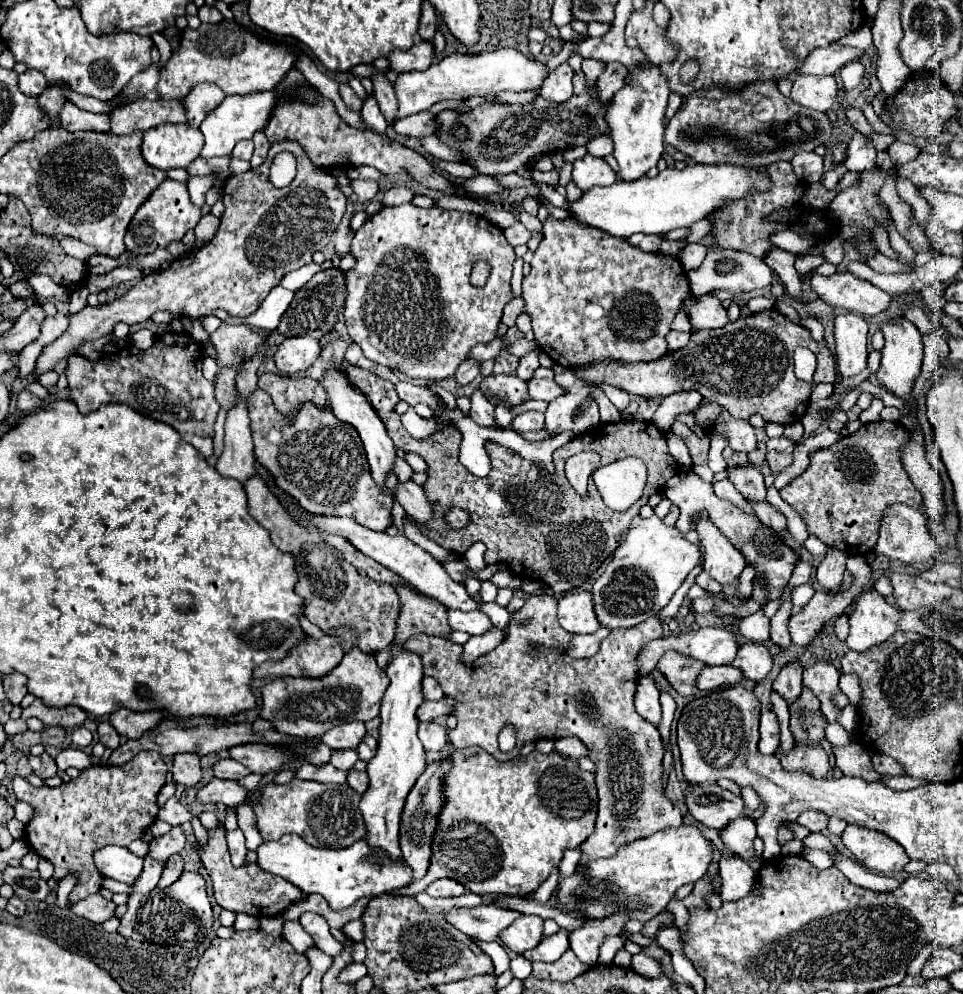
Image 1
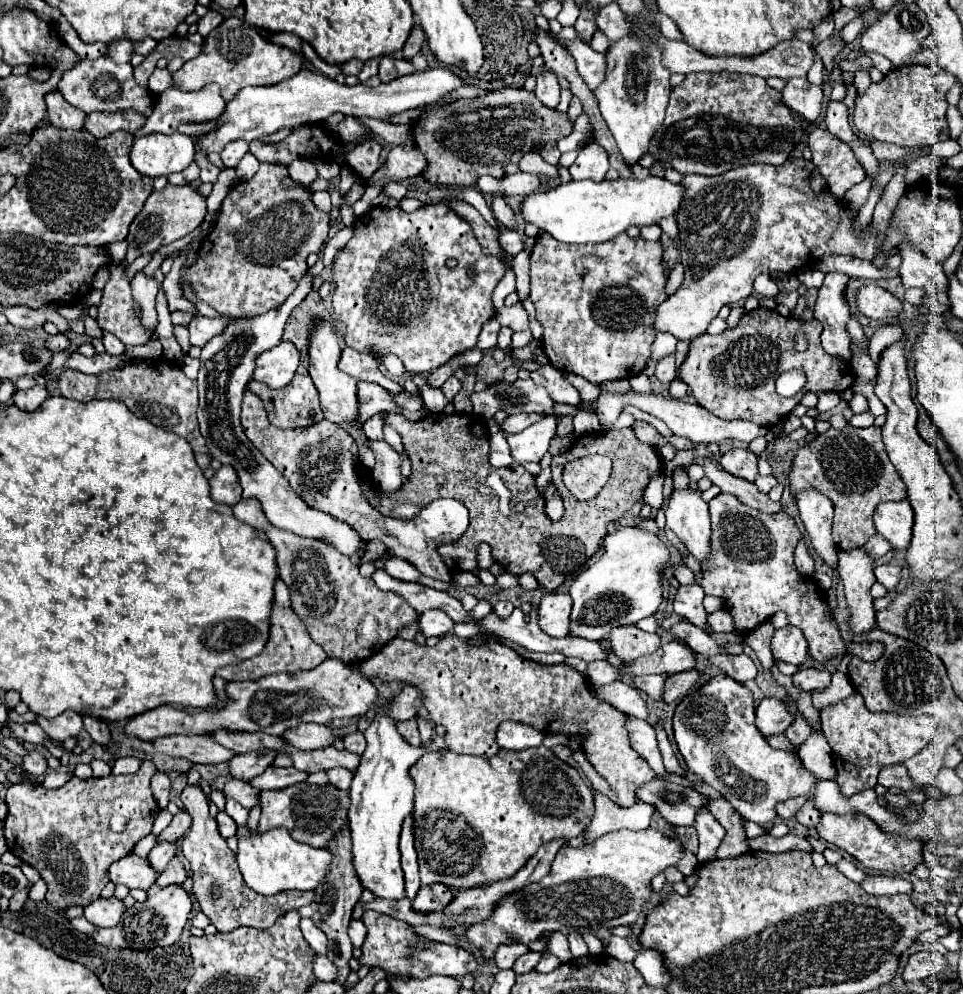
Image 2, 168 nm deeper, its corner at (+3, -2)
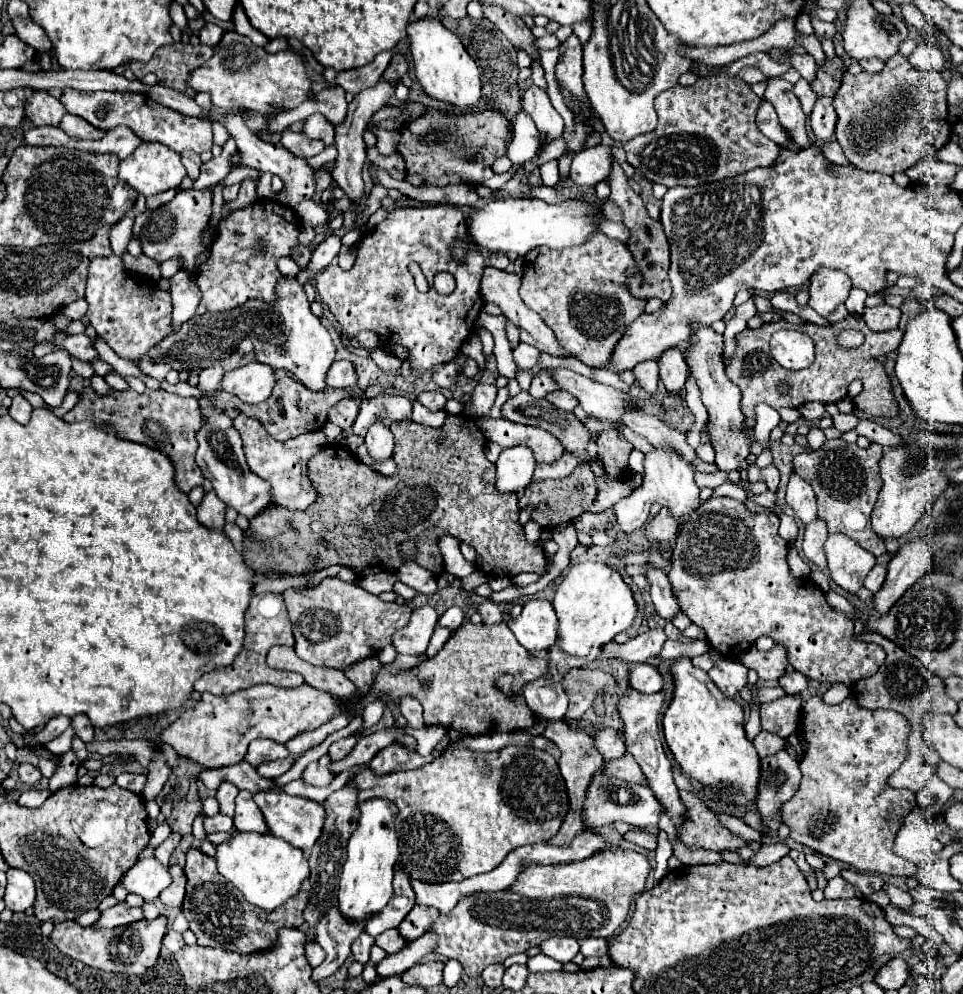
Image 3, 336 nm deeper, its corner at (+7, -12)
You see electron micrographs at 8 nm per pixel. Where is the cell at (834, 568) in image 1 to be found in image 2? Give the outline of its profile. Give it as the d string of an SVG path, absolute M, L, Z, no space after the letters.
M810 488L796 494L796 504L804 528L810 534L814 550L824 558L824 562L830 568L836 568L838 552L834 550L836 546L832 540L832 516L834 516L832 502L822 492Z

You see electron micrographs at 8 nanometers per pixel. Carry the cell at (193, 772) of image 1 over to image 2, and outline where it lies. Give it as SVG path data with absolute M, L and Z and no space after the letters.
M186 786L180 794L184 808L192 816L190 832L184 836L182 852L192 866L192 894L200 904L200 910L210 918L210 924L216 926L218 932L230 932L240 926L252 928L268 928L280 918L286 910L298 910L312 902L312 892L280 892L276 896L260 896L244 884L244 878L236 866L236 856L228 848L226 840L218 832L216 820L208 812L208 802L200 788Z

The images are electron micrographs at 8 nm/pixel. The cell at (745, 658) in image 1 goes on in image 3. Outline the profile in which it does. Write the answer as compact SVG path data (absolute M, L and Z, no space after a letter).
M722 660L714 664L708 674L728 698L736 698L736 694L748 684L748 668L732 660Z

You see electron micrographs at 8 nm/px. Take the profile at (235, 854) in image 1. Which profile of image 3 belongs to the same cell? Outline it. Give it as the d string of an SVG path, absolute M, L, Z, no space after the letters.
M216 814L212 818L206 818L204 820L204 828L206 828L206 834L214 834L214 832L226 832L230 830L234 824L232 824L232 818L228 816L222 816L222 814Z

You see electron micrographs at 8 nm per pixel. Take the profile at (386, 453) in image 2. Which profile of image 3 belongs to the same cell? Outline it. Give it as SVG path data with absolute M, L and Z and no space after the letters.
M382 422L372 424L372 428L366 434L366 446L372 460L390 460L394 452L394 436Z

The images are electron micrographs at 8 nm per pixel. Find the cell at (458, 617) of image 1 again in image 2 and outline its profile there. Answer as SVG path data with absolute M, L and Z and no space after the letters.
M426 610L418 616L418 626L420 626L420 632L426 638L430 638L430 636L450 634L454 628L454 622L442 610Z

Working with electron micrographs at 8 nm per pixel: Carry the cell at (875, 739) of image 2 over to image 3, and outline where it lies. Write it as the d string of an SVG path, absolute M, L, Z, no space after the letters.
M814 696L802 710L802 730L808 740L806 758L800 762L802 782L794 800L782 806L782 822L790 826L790 836L828 858L852 866L858 872L914 878L918 866L894 852L894 840L904 818L916 806L916 794L910 790L894 790L886 784L888 776L898 770L910 754L910 722L894 710L866 710L858 706L852 696L836 706L826 706L820 696Z

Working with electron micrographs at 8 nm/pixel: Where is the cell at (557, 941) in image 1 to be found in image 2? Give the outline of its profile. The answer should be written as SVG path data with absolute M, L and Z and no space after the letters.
M526 952L522 958L518 958L518 962L514 962L512 970L520 976L520 974L526 974L526 972L532 972L534 966L538 964L540 960L540 954L538 952Z

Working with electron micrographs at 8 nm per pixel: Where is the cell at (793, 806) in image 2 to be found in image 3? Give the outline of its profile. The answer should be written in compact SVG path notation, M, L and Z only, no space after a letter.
M786 750L762 760L762 780L758 792L758 812L764 818L780 816L782 804L794 798L802 780L800 764Z

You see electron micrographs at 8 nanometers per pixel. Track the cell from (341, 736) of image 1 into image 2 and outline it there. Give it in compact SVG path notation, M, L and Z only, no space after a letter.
M302 724L286 734L282 734L290 746L298 746L298 750L314 750L314 748L326 748L330 746L336 736L332 734L332 728L322 726L322 724Z

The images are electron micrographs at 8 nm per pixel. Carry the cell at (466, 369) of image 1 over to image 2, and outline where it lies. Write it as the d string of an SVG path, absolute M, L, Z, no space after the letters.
M450 376L444 384L442 384L442 392L444 392L444 396L446 396L446 400L448 402L452 402L454 400L454 396L458 394L458 390L460 390L462 386L460 386L460 380L456 378L456 376Z

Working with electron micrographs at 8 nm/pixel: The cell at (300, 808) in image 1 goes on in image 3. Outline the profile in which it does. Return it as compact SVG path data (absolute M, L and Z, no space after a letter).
M274 788L274 790L254 794L254 802L258 804L258 808L264 814L268 832L284 838L294 848L308 850L308 848L314 846L314 842L322 834L322 826L324 826L324 820L326 820L326 808L322 804L314 802L314 800L300 798L300 796L290 796L282 788Z

